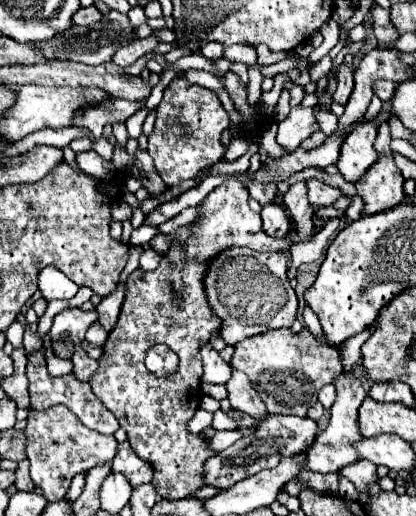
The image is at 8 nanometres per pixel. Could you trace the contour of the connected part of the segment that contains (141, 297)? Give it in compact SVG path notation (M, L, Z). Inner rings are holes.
M228 177L220 187L210 191L200 207L202 215L198 225L192 229L192 237L184 243L186 251L172 243L156 271L128 277L120 319L102 347L104 353L98 359L98 371L90 377L94 395L116 415L120 427L126 429L136 455L154 465L152 483L158 495L168 499L182 499L204 487L202 463L214 455L208 451L208 443L200 435L190 435L186 431L186 421L194 415L198 399L202 397L198 389L202 377L198 347L214 329L220 327L220 321L212 315L202 291L208 261L232 245L244 245L256 251L286 251L288 245L296 243L294 237L276 239L262 229L262 219L248 207L248 191L238 177ZM178 283L186 283L180 291L184 299L182 309L172 305L170 295L170 287L174 285L178 289ZM156 343L166 343L178 353L180 367L176 375L158 379L144 367L146 351Z

